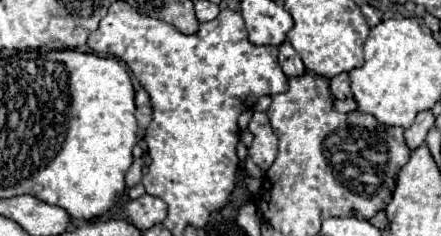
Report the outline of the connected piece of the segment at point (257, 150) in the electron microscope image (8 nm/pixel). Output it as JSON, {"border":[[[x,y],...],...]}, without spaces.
{"border":[[[253,112],[249,122],[249,132],[253,134],[253,144],[249,148],[249,156],[261,170],[269,170],[277,156],[277,136],[269,126],[269,116],[265,112]]]}

